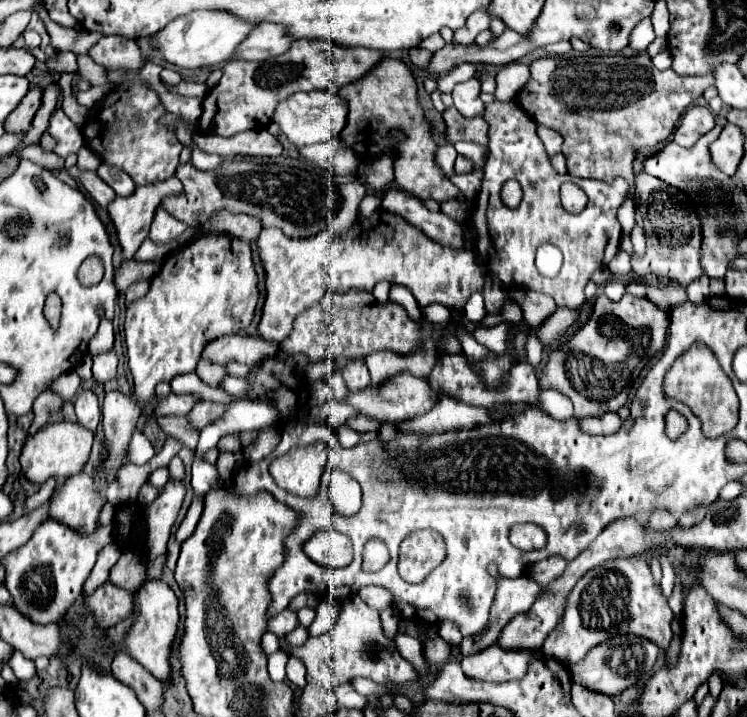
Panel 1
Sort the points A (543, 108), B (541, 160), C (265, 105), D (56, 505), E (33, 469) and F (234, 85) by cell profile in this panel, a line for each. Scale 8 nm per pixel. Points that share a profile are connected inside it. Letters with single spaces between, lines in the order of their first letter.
A
B
C F
D
E

